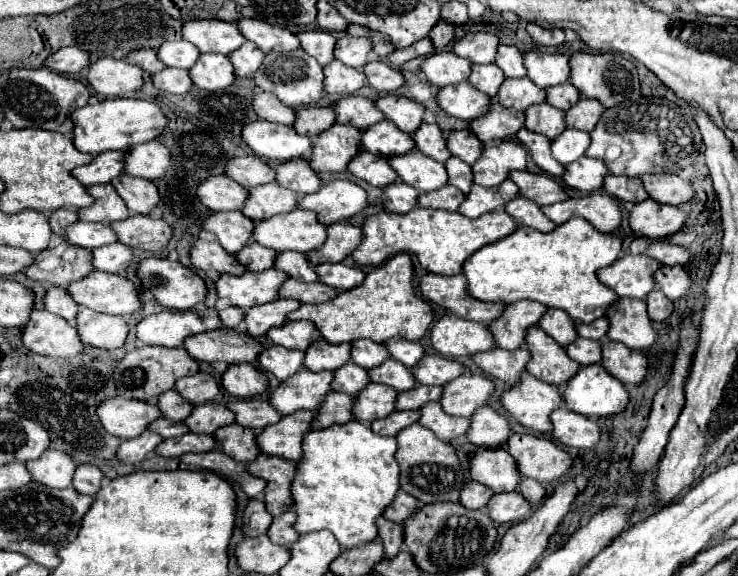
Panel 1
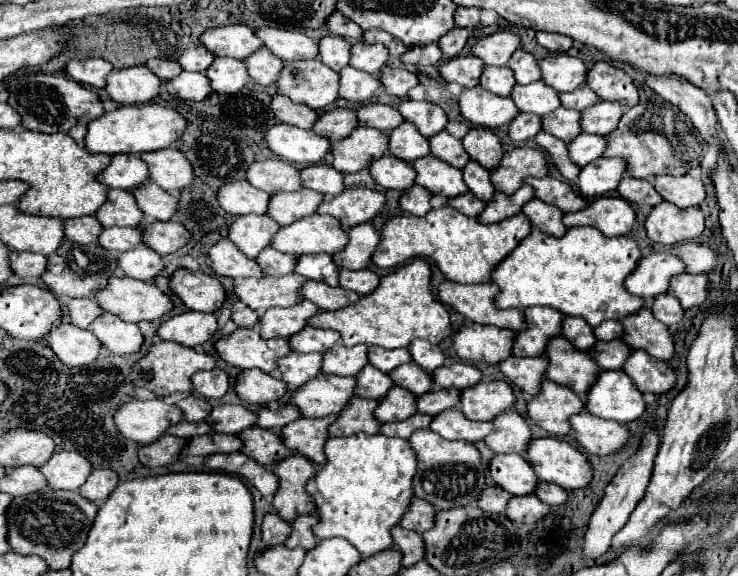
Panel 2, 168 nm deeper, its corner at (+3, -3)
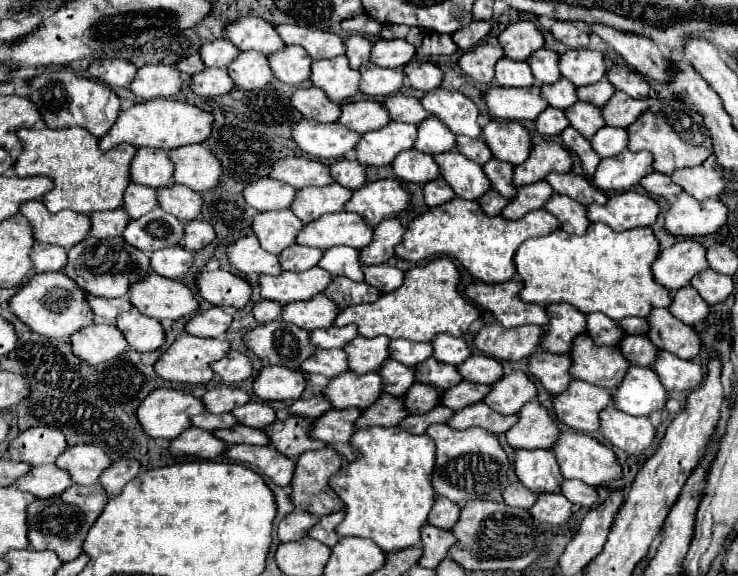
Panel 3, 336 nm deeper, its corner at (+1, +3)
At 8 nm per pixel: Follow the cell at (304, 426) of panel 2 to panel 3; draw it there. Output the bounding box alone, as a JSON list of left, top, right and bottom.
[310,408,362,460]

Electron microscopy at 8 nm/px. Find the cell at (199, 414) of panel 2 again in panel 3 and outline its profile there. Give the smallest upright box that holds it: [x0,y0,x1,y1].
[202,386,250,414]

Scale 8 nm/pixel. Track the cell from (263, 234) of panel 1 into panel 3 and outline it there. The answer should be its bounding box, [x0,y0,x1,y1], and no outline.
[296,212,372,250]

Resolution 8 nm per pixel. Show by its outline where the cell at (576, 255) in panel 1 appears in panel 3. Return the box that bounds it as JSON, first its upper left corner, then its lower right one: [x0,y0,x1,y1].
[516,222,670,320]

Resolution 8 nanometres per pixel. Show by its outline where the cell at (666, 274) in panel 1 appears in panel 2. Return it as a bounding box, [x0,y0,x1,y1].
[670,274,710,308]

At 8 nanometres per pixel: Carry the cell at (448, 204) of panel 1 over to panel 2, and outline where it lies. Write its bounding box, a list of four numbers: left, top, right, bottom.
[448,192,486,218]

